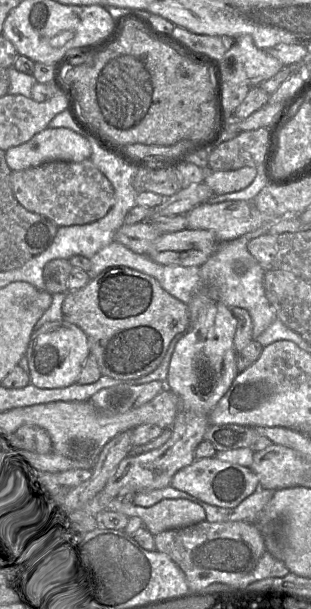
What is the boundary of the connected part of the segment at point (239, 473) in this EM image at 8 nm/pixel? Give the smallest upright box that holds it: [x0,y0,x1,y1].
[170,456,259,508]

